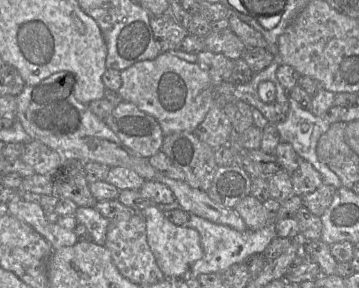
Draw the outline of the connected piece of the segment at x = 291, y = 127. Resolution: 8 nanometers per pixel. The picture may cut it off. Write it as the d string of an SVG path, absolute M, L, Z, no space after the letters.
M290 99L286 120L273 125L276 126L281 141L291 144L301 159L311 163L321 174L324 184L335 189L342 187L338 176L319 160L316 153L318 140L330 128L330 123Z

